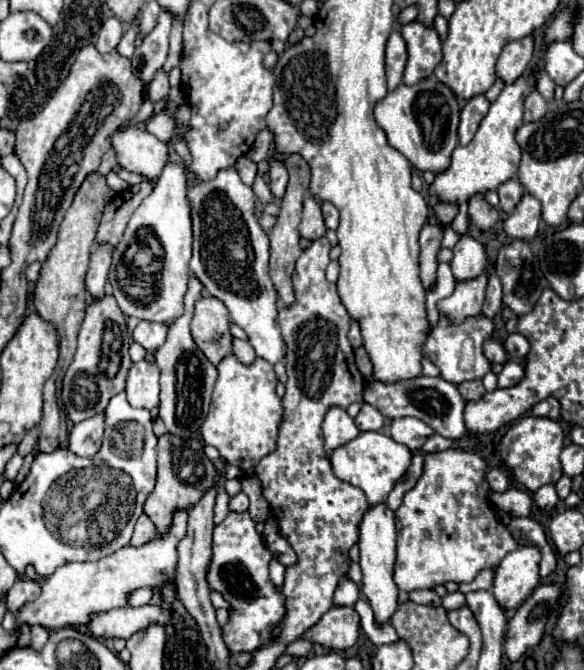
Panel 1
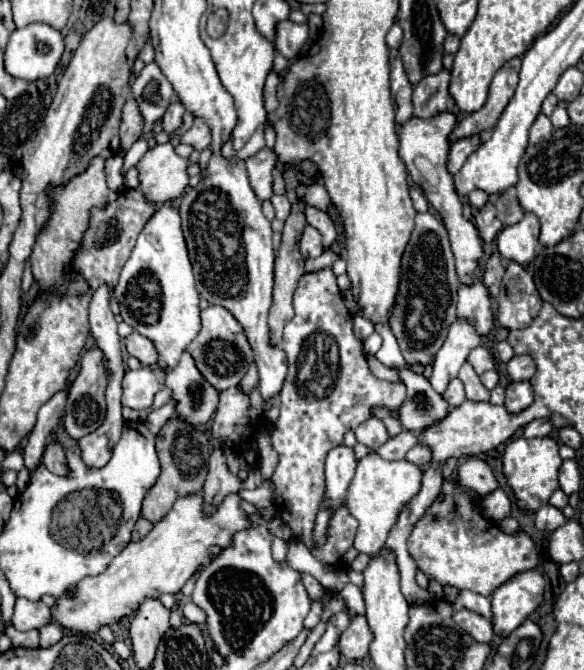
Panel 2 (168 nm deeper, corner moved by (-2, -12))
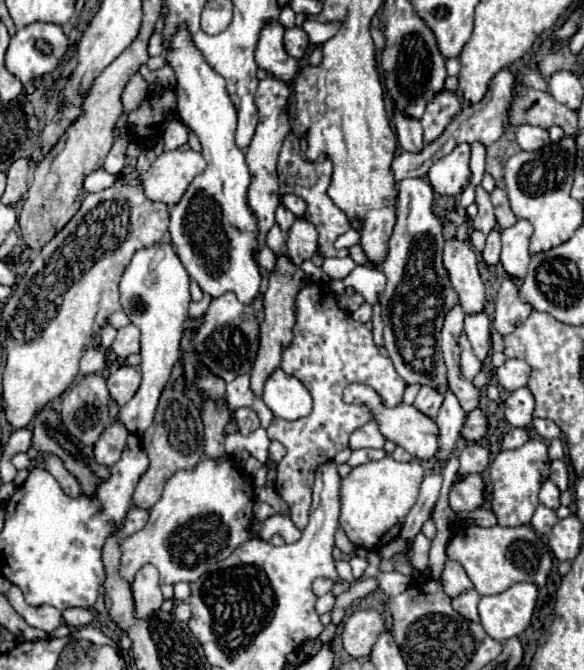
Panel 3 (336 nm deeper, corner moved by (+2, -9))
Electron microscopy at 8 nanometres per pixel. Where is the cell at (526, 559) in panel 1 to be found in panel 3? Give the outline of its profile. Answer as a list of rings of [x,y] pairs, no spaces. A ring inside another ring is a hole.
[[[515,583],[503,593],[481,597],[479,617],[483,629],[495,639],[505,641],[521,635],[531,623],[533,609],[537,603],[535,583]]]

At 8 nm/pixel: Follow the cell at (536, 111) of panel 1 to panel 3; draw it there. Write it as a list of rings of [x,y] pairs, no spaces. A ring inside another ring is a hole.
[[[517,125],[515,127],[515,139],[523,151],[541,149],[541,145],[549,143],[549,131],[539,125]]]

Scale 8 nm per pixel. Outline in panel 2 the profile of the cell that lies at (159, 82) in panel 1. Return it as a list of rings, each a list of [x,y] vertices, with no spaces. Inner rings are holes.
[[[179,102],[171,104],[167,108],[165,116],[163,116],[163,130],[169,132],[169,134],[181,130],[181,126],[183,126],[183,114],[185,114],[185,110],[183,110],[183,106]]]

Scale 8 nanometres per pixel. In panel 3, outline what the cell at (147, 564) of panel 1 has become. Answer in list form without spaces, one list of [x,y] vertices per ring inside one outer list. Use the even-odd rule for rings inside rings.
[[[225,457],[221,463],[213,459],[203,459],[197,463],[195,469],[191,471],[177,471],[165,485],[163,497],[155,503],[155,507],[149,511],[149,521],[147,525],[133,533],[131,537],[125,537],[119,547],[121,547],[121,563],[119,563],[119,573],[125,581],[133,583],[133,577],[137,571],[145,565],[151,563],[159,569],[161,573],[161,585],[169,583],[175,585],[179,581],[191,583],[201,577],[201,573],[213,565],[213,561],[223,561],[229,557],[229,553],[241,545],[241,541],[247,541],[251,537],[251,523],[253,523],[253,485],[249,479],[243,477],[243,471],[237,469],[237,465]]]

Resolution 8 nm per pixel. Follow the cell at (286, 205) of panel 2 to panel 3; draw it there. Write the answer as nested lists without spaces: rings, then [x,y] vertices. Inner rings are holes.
[[[279,205],[279,207],[277,207],[277,213],[275,213],[275,221],[279,223],[279,227],[281,227],[283,231],[289,231],[289,227],[291,227],[293,221],[295,221],[295,215],[293,215],[285,205]]]

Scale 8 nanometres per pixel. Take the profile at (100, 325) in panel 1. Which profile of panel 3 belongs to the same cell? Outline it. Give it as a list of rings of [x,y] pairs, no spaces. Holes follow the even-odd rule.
[[[83,377],[79,379],[69,395],[63,399],[63,411],[61,411],[63,425],[73,433],[81,443],[93,445],[97,437],[101,435],[101,429],[109,425],[109,391],[103,377]]]

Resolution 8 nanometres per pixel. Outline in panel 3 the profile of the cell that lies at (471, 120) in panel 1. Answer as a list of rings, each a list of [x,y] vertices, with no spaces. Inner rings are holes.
[[[457,145],[449,155],[435,161],[427,173],[429,183],[439,195],[459,195],[467,185],[469,171],[469,145]]]

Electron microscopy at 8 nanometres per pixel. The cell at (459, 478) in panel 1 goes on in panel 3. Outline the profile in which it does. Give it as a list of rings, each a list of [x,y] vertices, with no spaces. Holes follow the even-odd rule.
[[[467,525],[467,531],[455,529],[447,541],[447,557],[459,561],[473,581],[479,595],[495,595],[519,581],[545,585],[551,571],[551,551],[529,525],[519,527],[479,527]]]

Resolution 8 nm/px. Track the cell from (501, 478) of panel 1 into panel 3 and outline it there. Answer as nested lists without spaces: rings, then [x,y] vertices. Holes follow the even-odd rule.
[[[469,443],[461,455],[459,455],[459,471],[455,475],[455,481],[471,475],[471,473],[483,473],[489,465],[489,451],[479,443]]]

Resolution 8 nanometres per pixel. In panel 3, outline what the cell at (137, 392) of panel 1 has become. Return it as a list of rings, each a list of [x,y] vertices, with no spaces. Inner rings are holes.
[[[129,365],[119,367],[107,377],[109,393],[119,405],[125,405],[137,393],[139,385],[141,385],[141,373]]]

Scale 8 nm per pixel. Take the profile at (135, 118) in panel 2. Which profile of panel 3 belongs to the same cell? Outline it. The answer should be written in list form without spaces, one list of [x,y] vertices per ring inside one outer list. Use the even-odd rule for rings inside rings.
[[[135,73],[129,79],[129,83],[125,85],[125,91],[123,91],[123,97],[121,97],[121,101],[123,101],[123,113],[125,115],[133,113],[147,99],[147,95],[149,95],[147,83],[143,81],[143,77],[139,73]]]

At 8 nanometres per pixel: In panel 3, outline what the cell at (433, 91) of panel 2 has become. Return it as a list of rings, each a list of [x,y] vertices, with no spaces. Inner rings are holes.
[[[441,89],[439,93],[435,93],[431,97],[431,101],[427,103],[427,109],[421,117],[421,125],[425,131],[425,143],[435,141],[459,109],[461,109],[461,105],[459,105],[459,99],[453,91]]]

